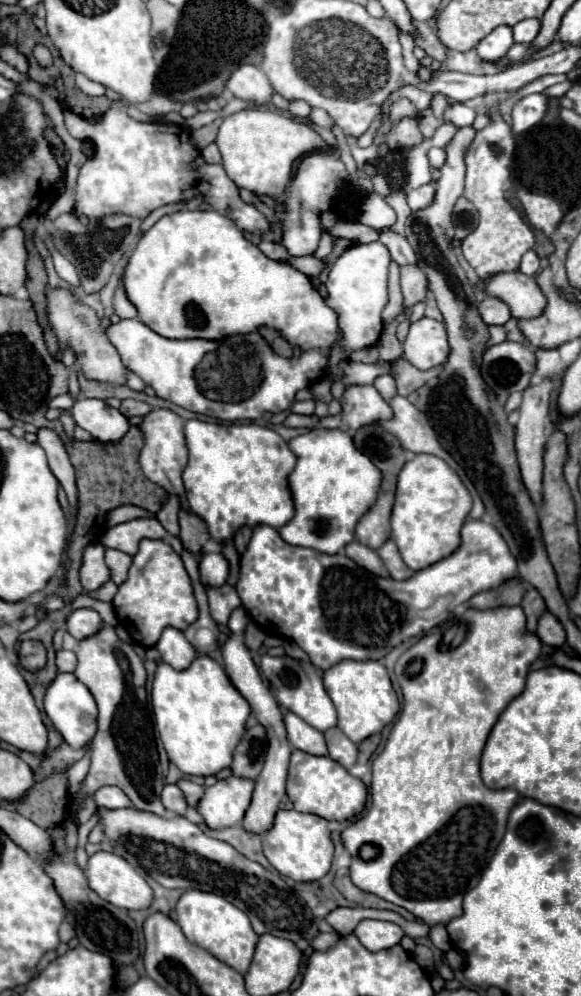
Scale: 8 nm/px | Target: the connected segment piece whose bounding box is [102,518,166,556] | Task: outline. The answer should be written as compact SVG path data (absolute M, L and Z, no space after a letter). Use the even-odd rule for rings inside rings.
M136 518L136 520L110 528L104 534L102 544L106 548L116 548L120 552L134 556L138 552L140 540L144 540L144 538L162 540L164 536L166 536L166 530L162 528L162 524L158 524L156 518Z

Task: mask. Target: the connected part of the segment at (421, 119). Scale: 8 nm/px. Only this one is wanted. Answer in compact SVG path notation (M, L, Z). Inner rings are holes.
M424 108L418 112L418 126L424 138L432 138L434 130L440 126L440 120L432 114L432 108Z

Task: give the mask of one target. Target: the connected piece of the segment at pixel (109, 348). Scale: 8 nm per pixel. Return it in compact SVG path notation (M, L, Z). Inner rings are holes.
M56 288L56 290L48 290L48 318L58 340L70 346L74 352L78 352L80 370L88 378L94 378L98 382L110 382L110 384L124 384L126 366L122 364L116 348L110 344L92 308L84 306L72 292L64 292Z

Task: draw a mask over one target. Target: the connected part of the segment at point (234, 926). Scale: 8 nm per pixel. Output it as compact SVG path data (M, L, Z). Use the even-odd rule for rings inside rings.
M190 890L190 892L184 892L182 898L178 900L176 912L178 912L176 922L182 928L188 942L204 948L214 958L218 958L220 962L238 970L240 974L248 972L256 942L258 942L258 934L252 930L250 918L240 908L236 908L234 904L230 904L228 900L224 900L218 894Z

